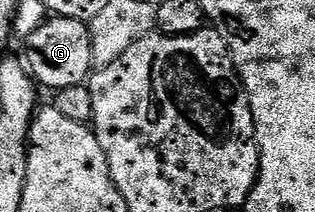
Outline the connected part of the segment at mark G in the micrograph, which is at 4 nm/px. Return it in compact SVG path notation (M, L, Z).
M48 18L25 40L25 46L29 49L25 56L28 70L42 88L71 89L84 84L92 74L95 58L90 26L75 18Z

